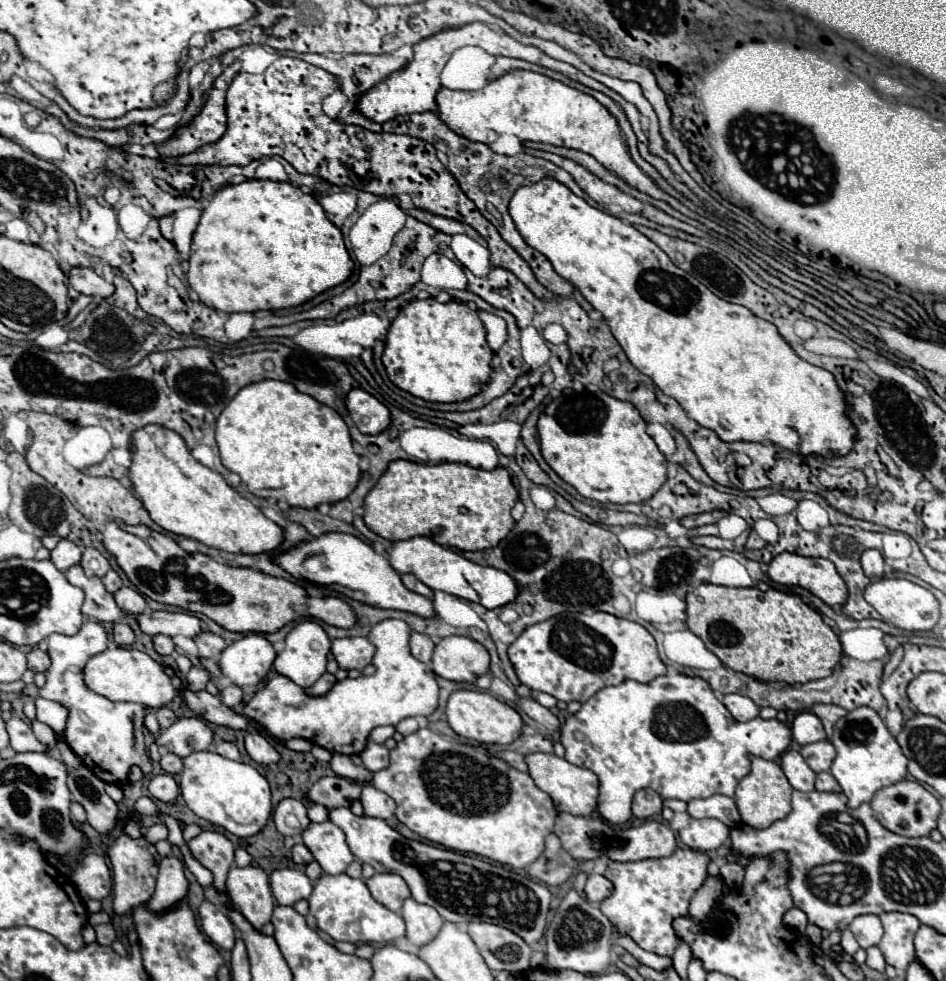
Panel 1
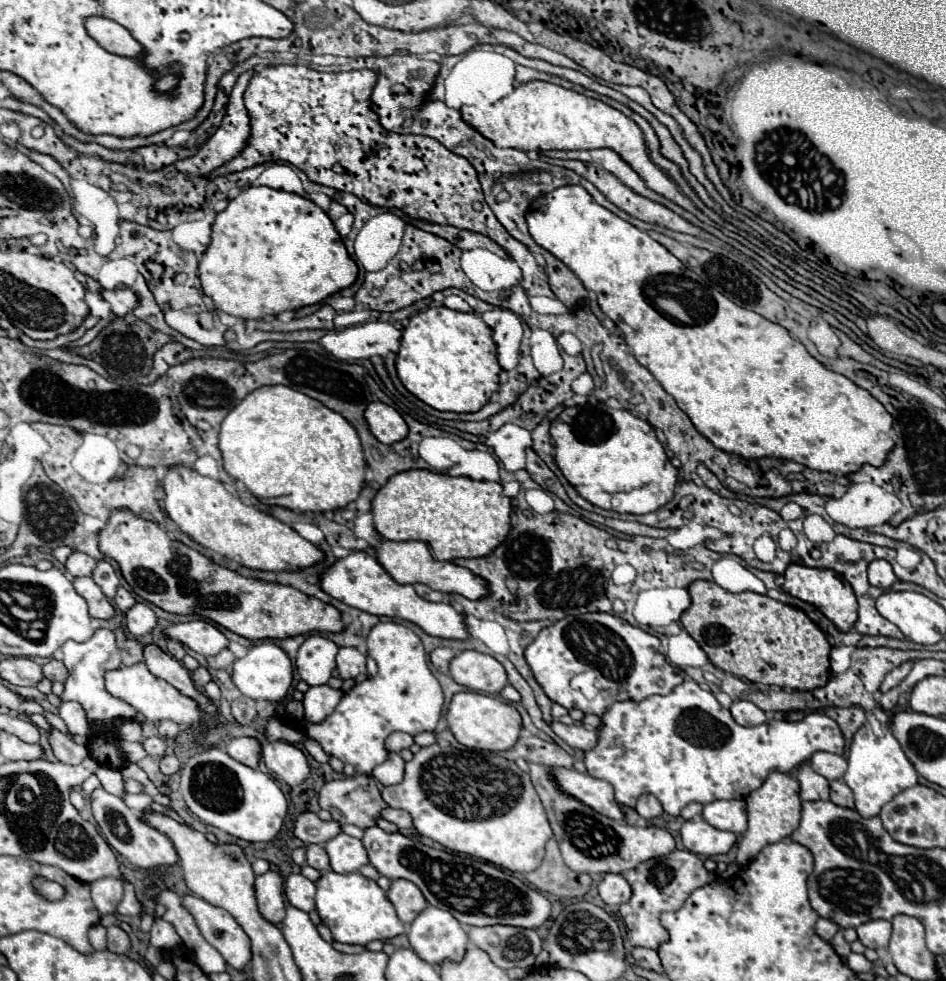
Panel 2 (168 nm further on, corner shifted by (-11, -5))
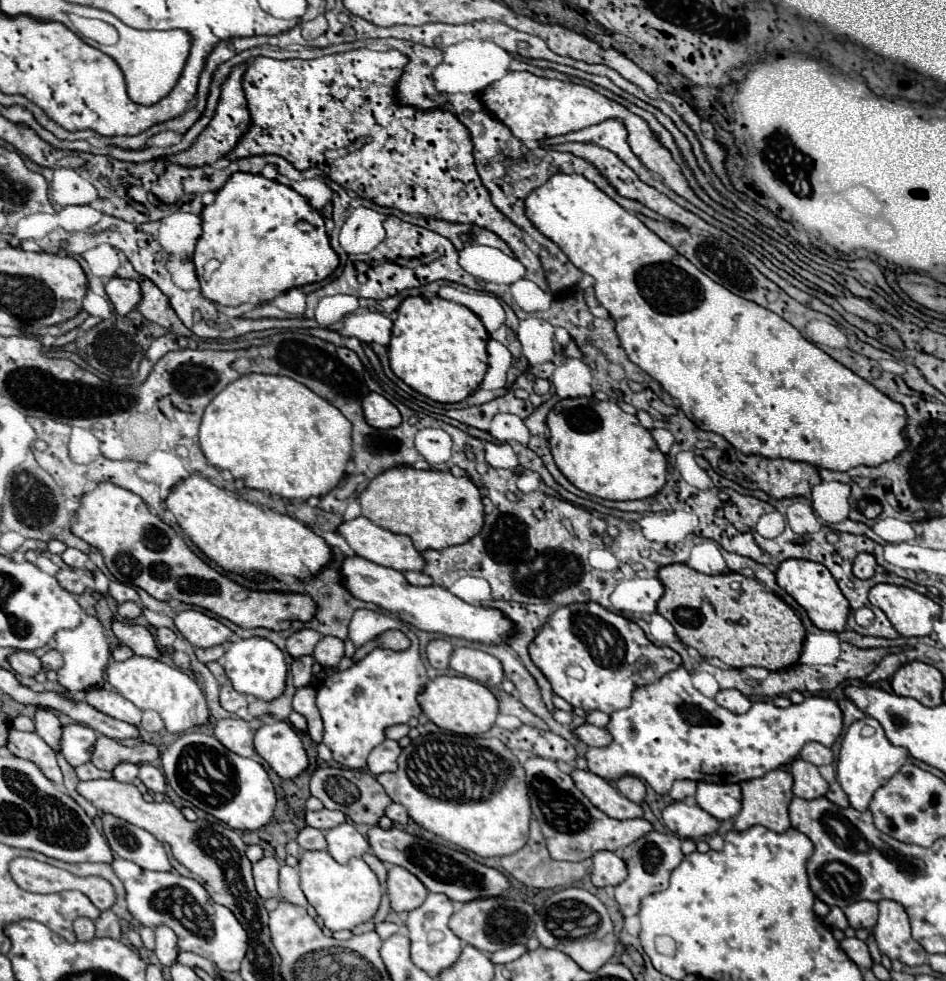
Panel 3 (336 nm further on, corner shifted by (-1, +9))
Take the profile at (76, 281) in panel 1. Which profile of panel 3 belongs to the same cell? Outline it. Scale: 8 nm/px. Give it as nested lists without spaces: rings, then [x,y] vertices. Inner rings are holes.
[[[115,276],[107,282],[105,292],[115,306],[115,312],[121,316],[127,316],[129,312],[133,312],[141,302],[141,288],[135,280],[125,280]]]

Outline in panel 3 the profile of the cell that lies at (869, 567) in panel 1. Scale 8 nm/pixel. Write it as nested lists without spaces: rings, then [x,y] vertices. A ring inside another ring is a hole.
[[[865,552],[857,554],[857,558],[853,562],[853,574],[857,578],[861,578],[861,580],[871,578],[875,574],[875,568],[877,568],[877,562],[875,562],[875,558],[871,554],[865,554]]]

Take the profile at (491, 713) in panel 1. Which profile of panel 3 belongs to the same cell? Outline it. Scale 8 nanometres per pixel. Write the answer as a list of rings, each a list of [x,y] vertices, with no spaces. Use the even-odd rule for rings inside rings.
[[[437,676],[429,680],[417,694],[417,702],[429,722],[457,734],[483,734],[495,724],[499,714],[497,698],[481,682],[465,676]]]

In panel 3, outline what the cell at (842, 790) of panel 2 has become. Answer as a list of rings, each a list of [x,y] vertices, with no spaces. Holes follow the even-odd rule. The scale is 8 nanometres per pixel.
[[[833,782],[833,784],[829,786],[829,792],[825,794],[825,798],[831,800],[833,804],[841,806],[841,808],[849,808],[849,798],[847,798],[847,794],[843,792],[843,788],[841,788],[839,782]]]

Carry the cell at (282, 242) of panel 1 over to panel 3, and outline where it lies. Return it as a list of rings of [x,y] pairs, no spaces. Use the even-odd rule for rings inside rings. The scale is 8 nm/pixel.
[[[235,172],[221,190],[217,190],[217,198],[211,206],[205,206],[201,212],[203,234],[195,246],[193,264],[197,270],[197,278],[201,282],[201,294],[217,302],[221,306],[239,306],[239,304],[263,304],[287,292],[295,286],[305,286],[311,282],[325,280],[337,266],[339,258],[333,252],[329,238],[325,234],[325,222],[317,210],[309,206],[309,202],[297,194],[293,188],[279,184],[275,180],[267,180],[261,174],[245,174]],[[207,260],[219,260],[221,266],[211,274],[209,280],[203,280],[203,264]]]

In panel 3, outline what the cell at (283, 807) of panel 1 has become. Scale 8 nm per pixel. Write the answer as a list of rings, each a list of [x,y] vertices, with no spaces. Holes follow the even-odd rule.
[[[323,808],[319,812],[307,812],[305,820],[307,820],[307,826],[319,828],[319,830],[329,830],[329,828],[343,824],[347,820],[347,816],[341,814],[341,812],[333,812],[333,810]]]

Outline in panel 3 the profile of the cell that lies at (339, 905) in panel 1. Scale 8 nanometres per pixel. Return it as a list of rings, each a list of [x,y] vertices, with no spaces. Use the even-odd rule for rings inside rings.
[[[307,850],[299,858],[299,872],[303,894],[331,932],[351,930],[375,916],[383,892],[375,872],[365,864],[363,858],[351,858],[347,864],[339,864],[325,850]]]

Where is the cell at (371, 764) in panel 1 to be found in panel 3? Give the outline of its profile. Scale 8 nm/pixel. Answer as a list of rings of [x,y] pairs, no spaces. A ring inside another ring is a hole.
[[[395,740],[381,742],[367,760],[367,768],[371,774],[383,774],[383,772],[395,772],[397,770],[397,758],[401,754],[401,746]]]

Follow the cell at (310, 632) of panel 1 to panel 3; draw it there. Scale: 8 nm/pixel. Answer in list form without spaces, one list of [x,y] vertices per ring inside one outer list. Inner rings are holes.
[[[303,628],[299,632],[295,632],[293,636],[287,638],[287,652],[293,658],[305,656],[305,654],[313,654],[313,646],[321,640],[321,634],[317,634],[317,630],[309,630]]]

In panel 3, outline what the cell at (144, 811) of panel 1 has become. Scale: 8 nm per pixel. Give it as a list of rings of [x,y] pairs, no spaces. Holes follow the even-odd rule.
[[[267,858],[253,864],[253,876],[255,876],[255,888],[263,900],[273,898],[279,894],[279,860]]]

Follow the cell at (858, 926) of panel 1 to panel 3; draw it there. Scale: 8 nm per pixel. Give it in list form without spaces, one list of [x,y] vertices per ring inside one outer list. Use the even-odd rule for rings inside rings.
[[[861,900],[861,902],[855,902],[851,906],[847,906],[845,910],[845,916],[849,920],[849,926],[853,926],[855,930],[857,928],[867,928],[867,930],[873,930],[875,922],[877,922],[877,904],[875,902],[869,902],[869,900]]]

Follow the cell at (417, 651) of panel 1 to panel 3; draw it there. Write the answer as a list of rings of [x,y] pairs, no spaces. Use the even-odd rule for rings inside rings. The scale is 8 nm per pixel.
[[[443,638],[433,640],[427,646],[427,660],[431,662],[433,668],[445,670],[445,668],[449,668],[449,658],[451,658],[453,650],[455,650],[455,646],[449,640],[443,640]]]

